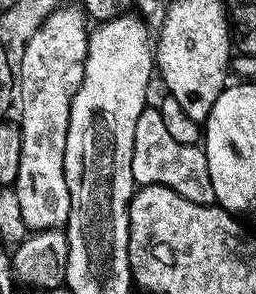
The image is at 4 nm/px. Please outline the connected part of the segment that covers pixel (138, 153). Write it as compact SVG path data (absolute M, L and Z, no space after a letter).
M146 105L135 124L131 172L138 187L166 186L195 204L211 206L216 203L215 187L211 185L211 172L207 168L204 149L200 145L179 144L179 140L173 139L171 132L167 132L167 124L163 124L163 116L156 105Z

